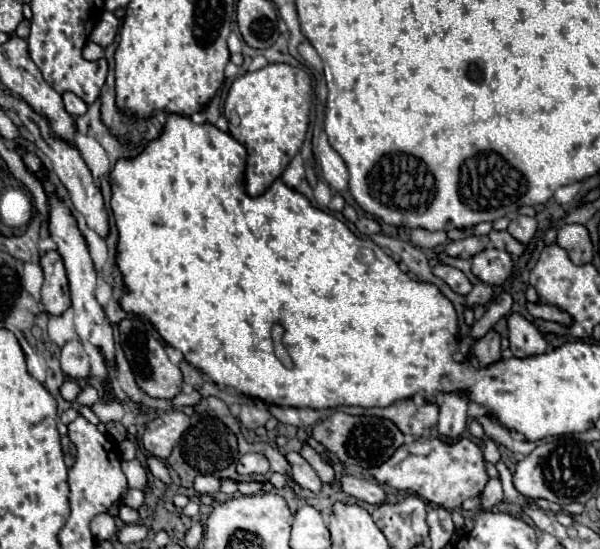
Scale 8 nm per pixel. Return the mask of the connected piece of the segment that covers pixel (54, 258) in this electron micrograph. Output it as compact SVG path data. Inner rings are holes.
M49 250L41 256L41 268L45 272L45 284L41 288L41 302L51 316L61 316L71 304L69 282L63 260L57 250Z

